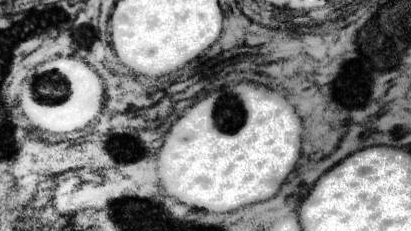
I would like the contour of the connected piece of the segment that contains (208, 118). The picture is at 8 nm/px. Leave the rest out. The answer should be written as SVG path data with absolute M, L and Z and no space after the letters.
M232 83L198 99L170 127L158 151L162 189L190 209L230 213L272 199L302 153L302 119L288 97L256 83Z

